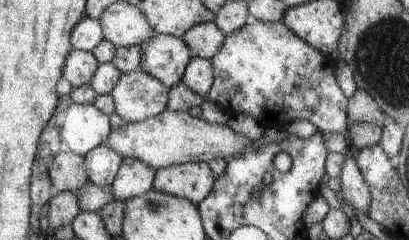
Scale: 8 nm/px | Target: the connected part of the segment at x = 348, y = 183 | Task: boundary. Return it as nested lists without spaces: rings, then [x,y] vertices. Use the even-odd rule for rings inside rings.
[[[346,154],[346,160],[342,164],[342,174],[339,177],[344,203],[368,216],[371,192],[354,157]]]

